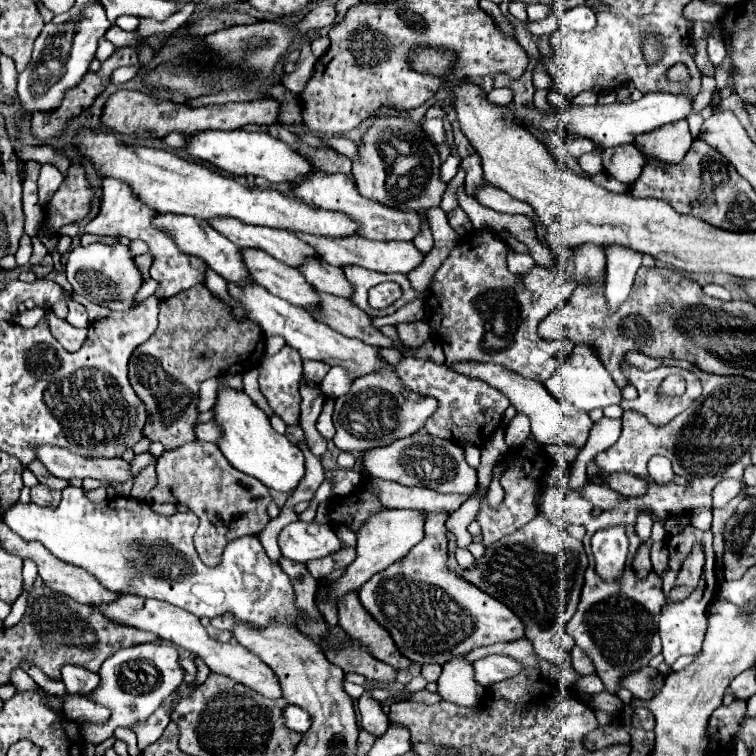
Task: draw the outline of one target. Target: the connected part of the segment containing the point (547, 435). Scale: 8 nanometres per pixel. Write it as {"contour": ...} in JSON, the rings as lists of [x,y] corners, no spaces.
{"contour":[[[456,364],[456,366],[452,366],[452,370],[472,376],[472,378],[480,378],[480,380],[492,384],[496,390],[504,392],[508,396],[508,400],[516,406],[518,412],[524,412],[526,416],[530,416],[532,434],[536,436],[536,440],[540,444],[580,444],[580,446],[586,444],[588,432],[592,428],[590,416],[586,412],[578,412],[576,408],[572,408],[572,404],[566,404],[566,402],[550,396],[540,382],[524,380],[520,374],[514,374],[498,364]]]}

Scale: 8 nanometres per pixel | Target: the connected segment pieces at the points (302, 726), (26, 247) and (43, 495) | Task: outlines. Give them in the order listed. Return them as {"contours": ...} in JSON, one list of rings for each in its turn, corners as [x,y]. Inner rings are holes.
{"contours":[[[[288,704],[288,708],[282,710],[282,718],[284,718],[286,728],[300,732],[300,734],[304,734],[310,728],[310,722],[312,722],[310,714],[304,712],[300,706],[294,706],[294,704]]],[[[23,234],[19,242],[19,249],[17,251],[17,267],[23,268],[28,266],[29,260],[32,256],[32,242],[31,237]]],[[[36,484],[30,490],[30,494],[32,494],[32,500],[36,504],[56,504],[56,500],[60,500],[60,492],[58,490],[50,490],[44,484]]]]}

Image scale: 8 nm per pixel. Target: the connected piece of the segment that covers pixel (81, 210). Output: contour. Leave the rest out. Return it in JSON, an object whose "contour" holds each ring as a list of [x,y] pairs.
{"contour":[[[70,166],[68,178],[56,190],[56,194],[52,196],[46,208],[50,214],[52,232],[58,234],[60,226],[84,218],[90,210],[90,200],[92,200],[92,192],[84,176],[84,170],[80,166]]]}

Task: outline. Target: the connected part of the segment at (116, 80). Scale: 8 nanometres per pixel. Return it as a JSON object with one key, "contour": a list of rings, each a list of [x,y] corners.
{"contour":[[[140,64],[126,66],[126,68],[116,68],[110,78],[112,78],[112,84],[124,84],[124,82],[136,78],[138,74],[140,74]]]}

